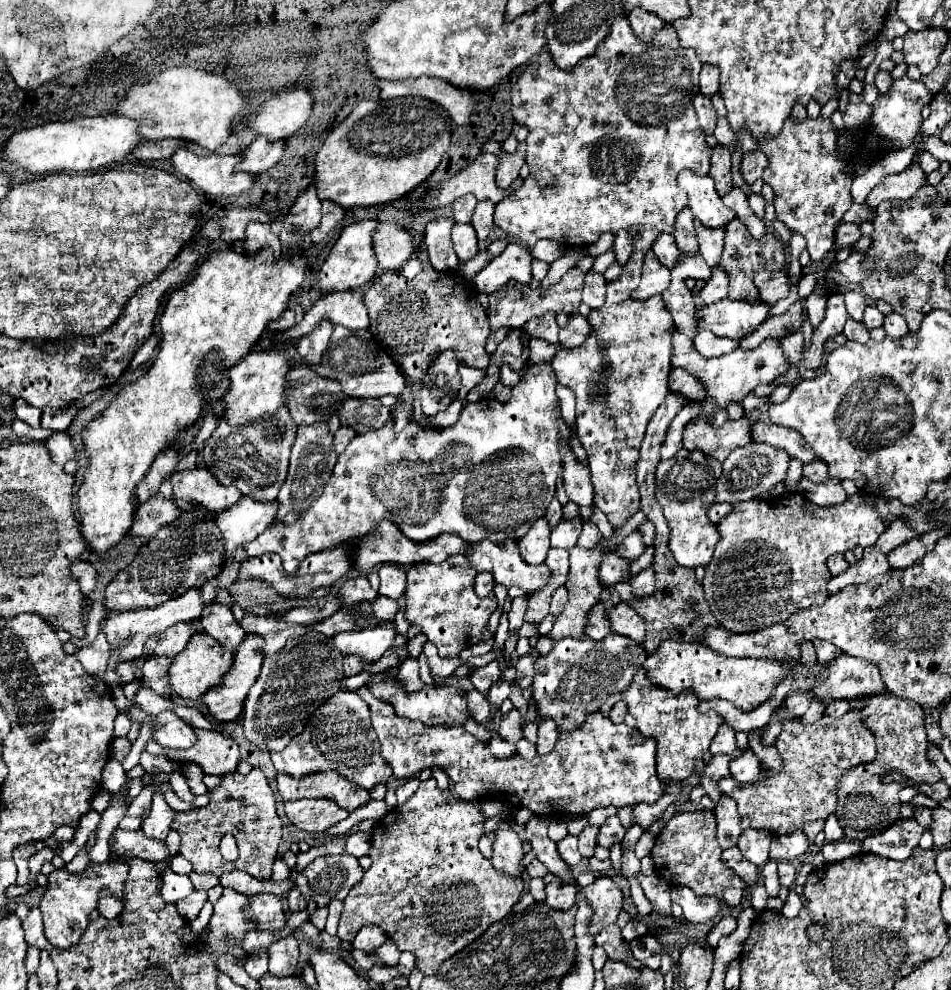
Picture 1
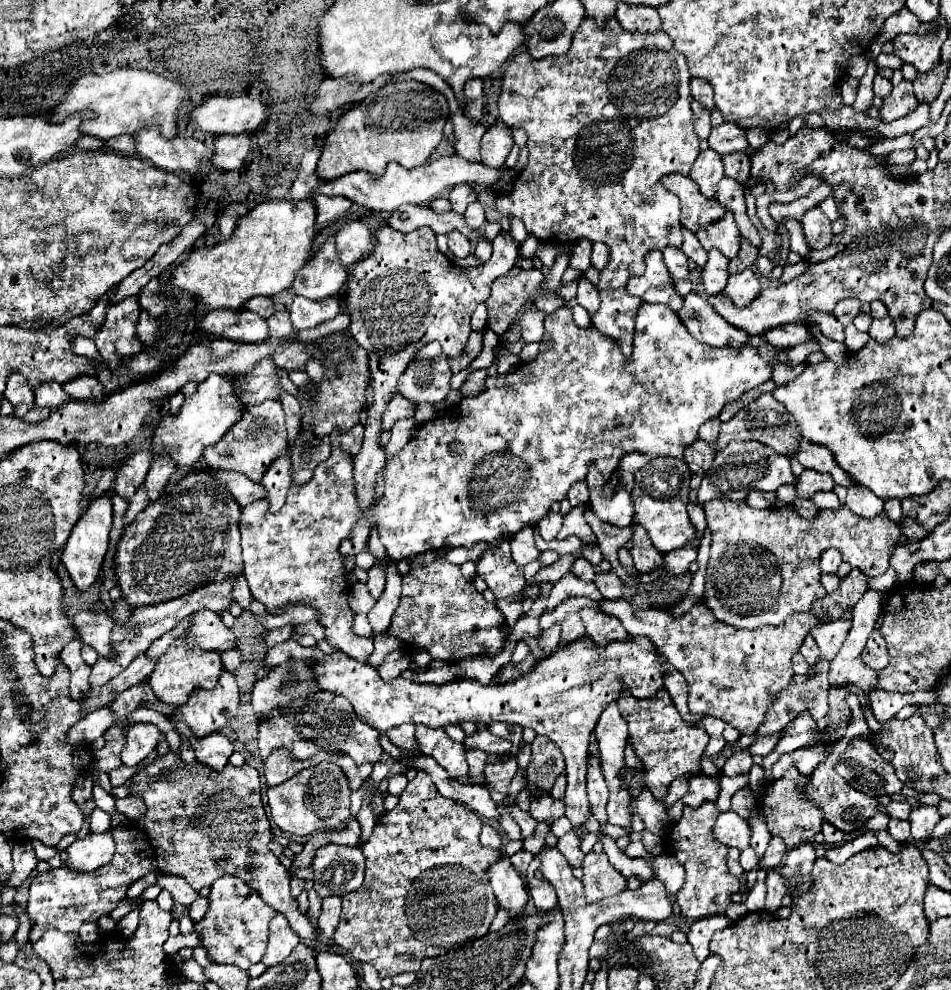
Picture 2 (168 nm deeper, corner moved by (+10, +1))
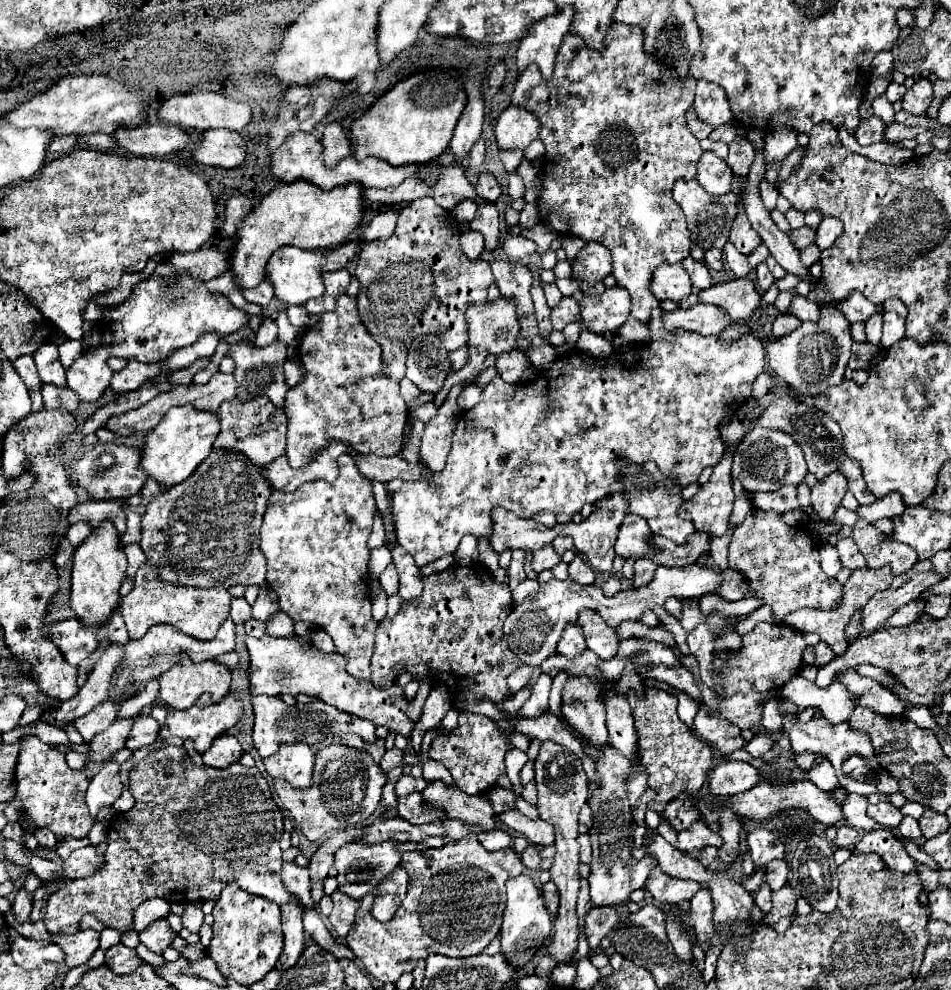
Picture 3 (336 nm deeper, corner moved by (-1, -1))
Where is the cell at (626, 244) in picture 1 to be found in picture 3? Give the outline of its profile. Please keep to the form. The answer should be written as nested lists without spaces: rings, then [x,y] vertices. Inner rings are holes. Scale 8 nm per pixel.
[[[587,242],[585,248],[579,252],[579,258],[573,262],[575,280],[595,284],[601,282],[607,274],[611,274],[611,254],[603,244]]]

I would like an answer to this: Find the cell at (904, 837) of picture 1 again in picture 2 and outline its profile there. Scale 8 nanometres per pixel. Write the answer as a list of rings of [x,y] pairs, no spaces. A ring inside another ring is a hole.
[[[890,820],[890,824],[888,824],[888,832],[890,832],[890,836],[894,838],[894,840],[898,840],[898,842],[908,842],[910,840],[910,822],[908,820]]]

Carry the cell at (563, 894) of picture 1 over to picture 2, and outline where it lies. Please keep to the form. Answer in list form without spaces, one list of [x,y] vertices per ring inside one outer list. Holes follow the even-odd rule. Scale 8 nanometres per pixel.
[[[536,880],[534,886],[530,888],[530,896],[534,900],[534,906],[542,912],[548,912],[548,910],[552,910],[552,906],[558,904],[556,890],[548,880]]]

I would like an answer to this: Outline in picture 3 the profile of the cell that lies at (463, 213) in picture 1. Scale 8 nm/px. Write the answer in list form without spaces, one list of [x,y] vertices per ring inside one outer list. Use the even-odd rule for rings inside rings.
[[[479,174],[479,180],[475,184],[475,192],[479,198],[483,198],[487,202],[497,202],[501,196],[501,188],[491,174]]]

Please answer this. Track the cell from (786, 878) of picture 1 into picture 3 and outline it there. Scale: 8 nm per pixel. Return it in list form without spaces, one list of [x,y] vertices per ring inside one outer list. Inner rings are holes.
[[[785,884],[781,890],[775,890],[773,892],[773,908],[765,916],[765,924],[777,924],[781,918],[793,916],[795,900],[797,900],[797,896],[789,884]]]

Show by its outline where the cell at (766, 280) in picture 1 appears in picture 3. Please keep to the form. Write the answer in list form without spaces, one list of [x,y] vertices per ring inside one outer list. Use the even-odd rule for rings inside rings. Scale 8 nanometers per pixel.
[[[747,278],[715,284],[703,292],[699,292],[701,302],[709,302],[715,306],[721,306],[729,312],[733,320],[747,320],[753,310],[761,302],[761,292],[757,290],[755,282]]]

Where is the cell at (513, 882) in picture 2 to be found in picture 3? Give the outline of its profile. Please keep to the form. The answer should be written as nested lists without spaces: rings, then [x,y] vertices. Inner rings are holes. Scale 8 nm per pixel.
[[[519,874],[507,880],[505,886],[507,886],[507,908],[501,926],[501,952],[515,968],[523,968],[535,956],[537,948],[541,948],[549,940],[553,932],[553,924],[545,908],[545,902],[539,896],[539,890],[529,874]]]

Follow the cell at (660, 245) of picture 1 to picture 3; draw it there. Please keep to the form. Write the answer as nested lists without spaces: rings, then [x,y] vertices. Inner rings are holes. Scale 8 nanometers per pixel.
[[[689,256],[683,260],[683,266],[685,266],[687,274],[691,276],[695,290],[707,290],[711,286],[711,274],[703,262],[697,262]]]

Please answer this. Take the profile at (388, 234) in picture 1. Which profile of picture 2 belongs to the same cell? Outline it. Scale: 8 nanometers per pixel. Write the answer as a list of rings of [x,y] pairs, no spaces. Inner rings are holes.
[[[350,222],[346,226],[342,226],[336,234],[336,250],[338,250],[338,258],[342,266],[352,266],[356,264],[356,260],[364,258],[364,254],[368,254],[366,250],[372,250],[372,232],[360,222]]]

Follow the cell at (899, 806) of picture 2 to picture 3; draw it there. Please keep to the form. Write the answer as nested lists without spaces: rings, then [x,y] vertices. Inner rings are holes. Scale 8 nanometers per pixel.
[[[889,802],[869,804],[867,814],[869,814],[871,818],[875,818],[881,828],[887,828],[887,830],[895,830],[895,828],[901,824],[901,820],[903,820],[901,810],[895,808],[893,804],[889,804]]]

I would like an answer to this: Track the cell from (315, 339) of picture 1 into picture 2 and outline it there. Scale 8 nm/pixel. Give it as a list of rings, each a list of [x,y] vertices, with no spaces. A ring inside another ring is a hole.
[[[334,294],[330,298],[324,298],[324,300],[308,300],[308,298],[294,298],[292,302],[292,308],[290,308],[290,320],[292,320],[292,326],[296,330],[302,330],[302,328],[314,328],[326,320],[332,320],[336,314],[338,314],[338,306],[340,306],[340,296]]]

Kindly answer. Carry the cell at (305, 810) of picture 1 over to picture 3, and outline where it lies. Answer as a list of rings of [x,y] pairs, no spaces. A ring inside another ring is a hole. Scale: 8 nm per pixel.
[[[327,746],[315,756],[315,776],[309,788],[299,790],[285,780],[275,780],[275,792],[281,800],[281,806],[291,814],[297,830],[307,840],[321,840],[331,830],[365,824],[379,808],[385,782],[387,778],[383,776],[381,768],[367,752],[347,746]]]

